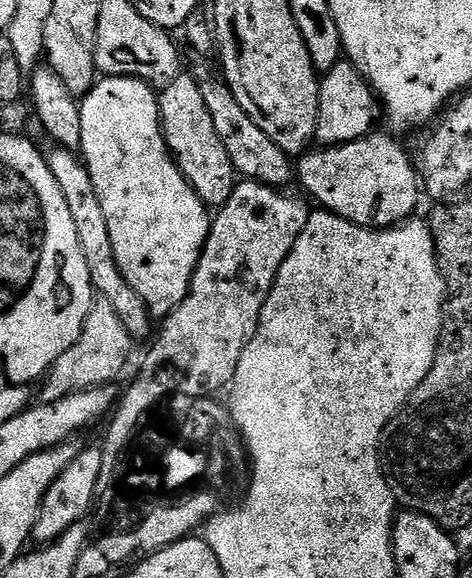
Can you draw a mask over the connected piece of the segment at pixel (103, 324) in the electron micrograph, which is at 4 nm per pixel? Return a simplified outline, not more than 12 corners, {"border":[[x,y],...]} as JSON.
{"border":[[96,296],[82,334],[52,363],[45,404],[113,383],[134,341]]}

